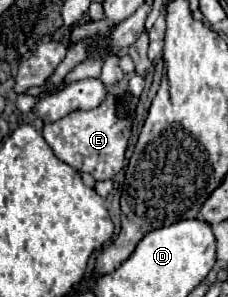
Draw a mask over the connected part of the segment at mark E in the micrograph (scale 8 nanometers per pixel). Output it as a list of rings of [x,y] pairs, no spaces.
[[[109,92],[97,108],[87,112],[71,112],[53,124],[47,124],[43,128],[43,136],[61,162],[73,166],[77,172],[91,174],[95,180],[111,180],[125,166],[131,126],[133,114],[121,108],[119,98]]]

